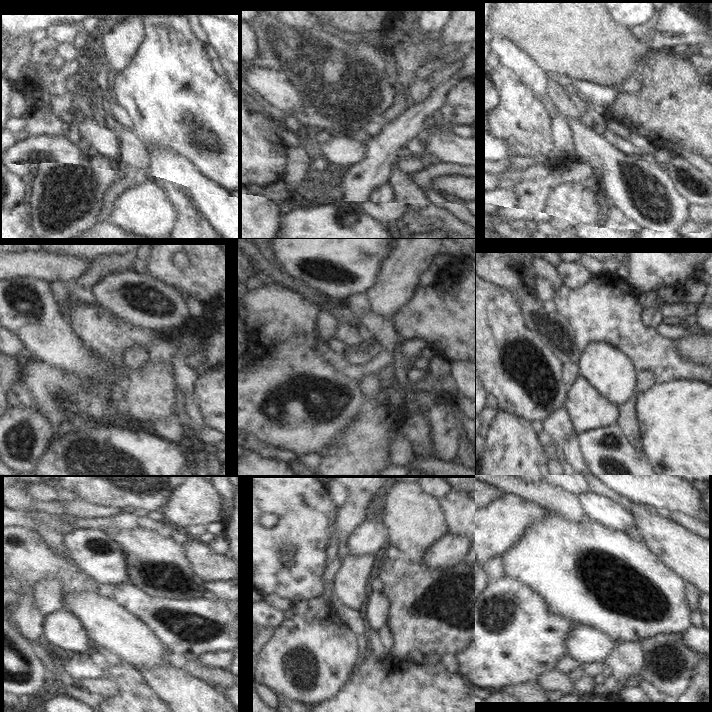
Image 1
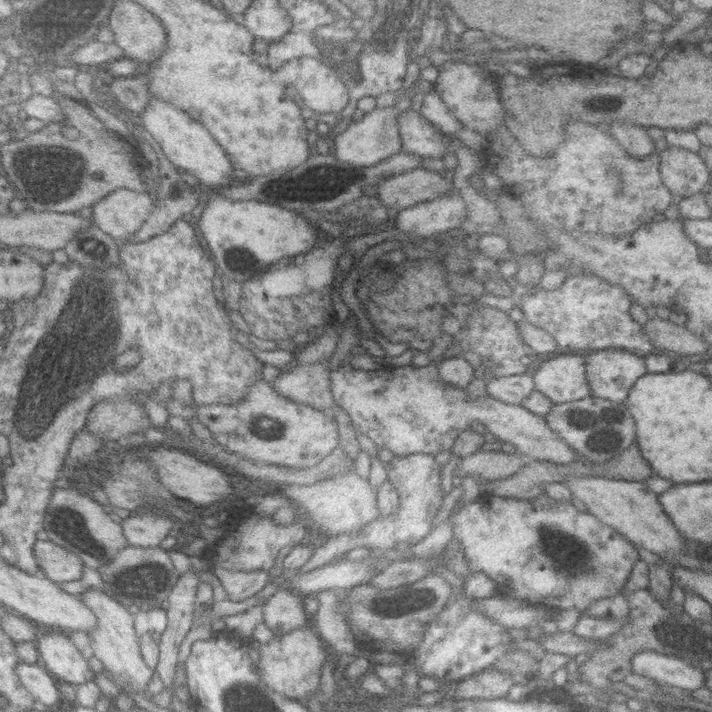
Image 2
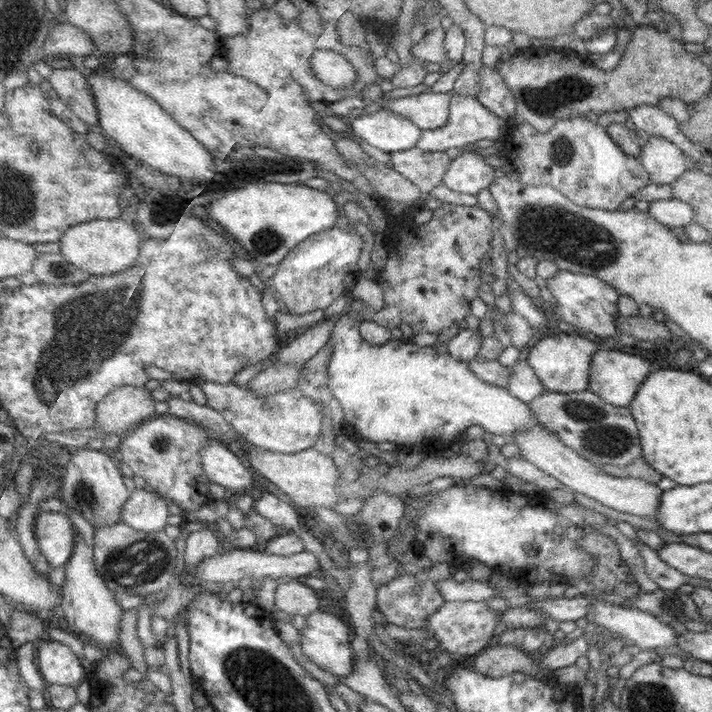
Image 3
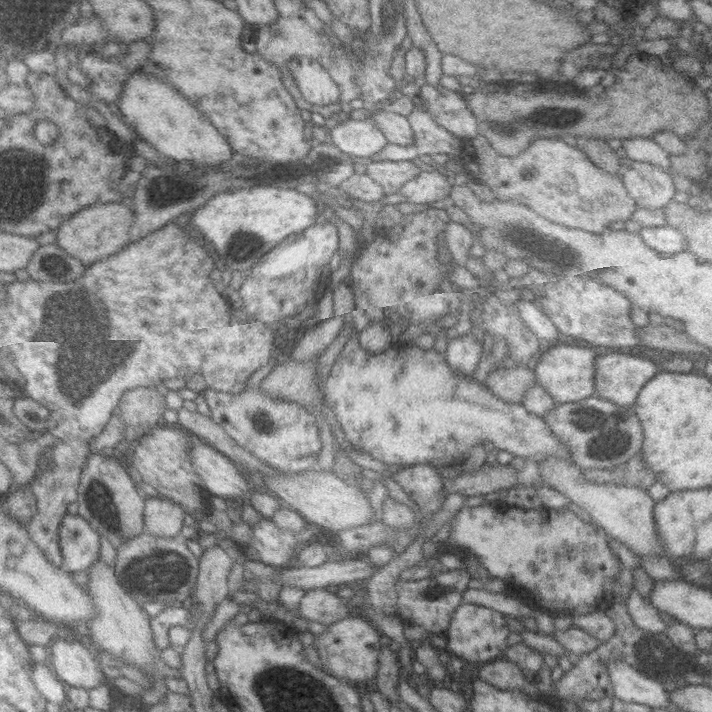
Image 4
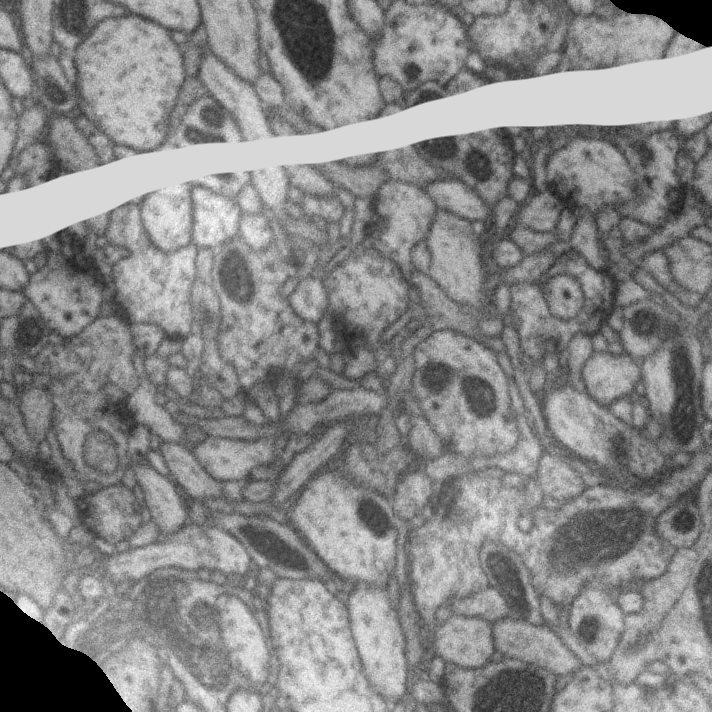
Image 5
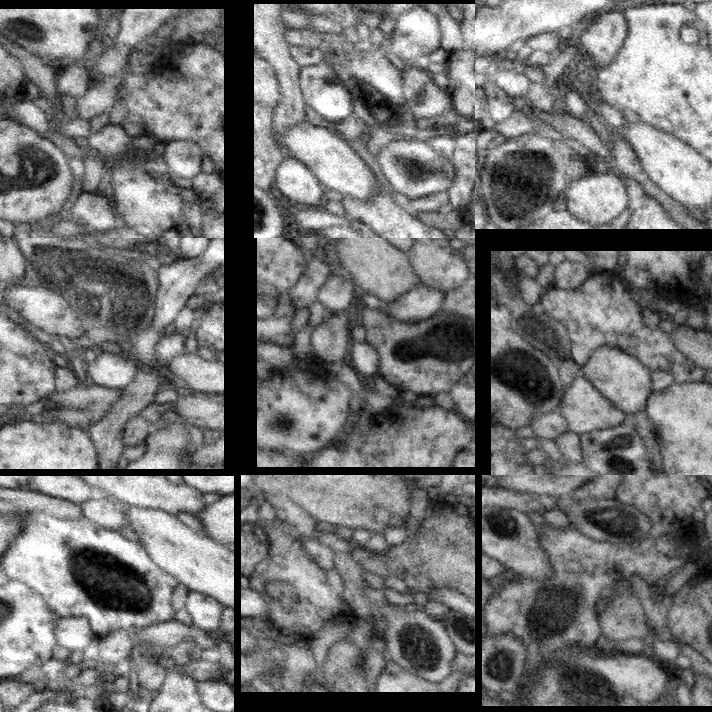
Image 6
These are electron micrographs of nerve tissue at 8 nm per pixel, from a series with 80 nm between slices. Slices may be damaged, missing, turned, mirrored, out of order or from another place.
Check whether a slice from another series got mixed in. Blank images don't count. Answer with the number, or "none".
none

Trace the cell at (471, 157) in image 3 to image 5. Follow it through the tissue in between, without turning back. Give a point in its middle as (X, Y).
(227, 459)

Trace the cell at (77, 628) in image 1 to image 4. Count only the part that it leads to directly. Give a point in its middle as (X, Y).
(75, 664)

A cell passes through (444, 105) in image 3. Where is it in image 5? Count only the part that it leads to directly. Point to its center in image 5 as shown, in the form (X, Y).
(168, 506)

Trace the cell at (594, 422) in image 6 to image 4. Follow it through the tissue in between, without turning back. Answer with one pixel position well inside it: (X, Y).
(566, 371)

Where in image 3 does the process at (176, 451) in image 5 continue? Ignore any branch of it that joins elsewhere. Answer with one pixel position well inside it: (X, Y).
(429, 169)

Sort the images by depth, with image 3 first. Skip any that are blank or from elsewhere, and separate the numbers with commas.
3, 4, 2, 5, 6, 1

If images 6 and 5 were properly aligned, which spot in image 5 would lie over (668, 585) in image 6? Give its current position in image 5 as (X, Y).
(494, 478)

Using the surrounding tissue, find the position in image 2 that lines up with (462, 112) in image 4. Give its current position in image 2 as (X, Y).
(485, 97)

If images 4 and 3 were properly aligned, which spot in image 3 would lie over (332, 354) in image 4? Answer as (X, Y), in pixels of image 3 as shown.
(334, 346)

